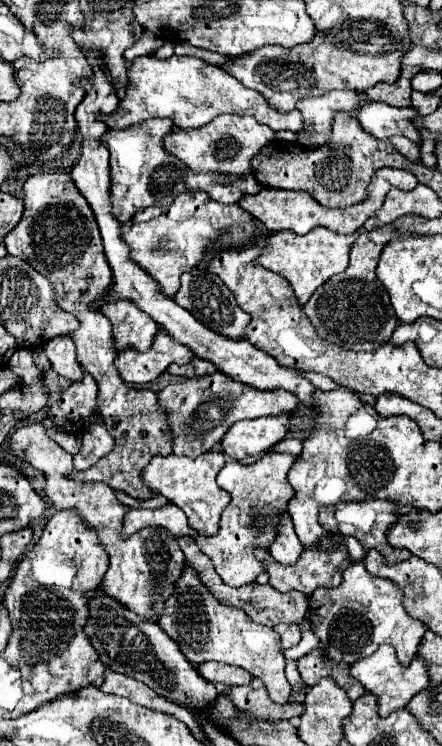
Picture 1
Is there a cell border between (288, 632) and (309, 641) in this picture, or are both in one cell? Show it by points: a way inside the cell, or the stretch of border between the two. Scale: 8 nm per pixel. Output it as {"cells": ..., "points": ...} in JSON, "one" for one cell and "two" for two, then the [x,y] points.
{"cells":"two","points":[[284,649],[295,647],[301,641],[301,633],[298,624]]}

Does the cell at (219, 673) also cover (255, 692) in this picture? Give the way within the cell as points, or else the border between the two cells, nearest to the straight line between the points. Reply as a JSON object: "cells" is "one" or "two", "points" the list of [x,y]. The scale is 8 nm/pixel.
{"cells":"two","points":[[220,688],[225,686],[247,685],[251,683],[251,680],[254,677]]}

